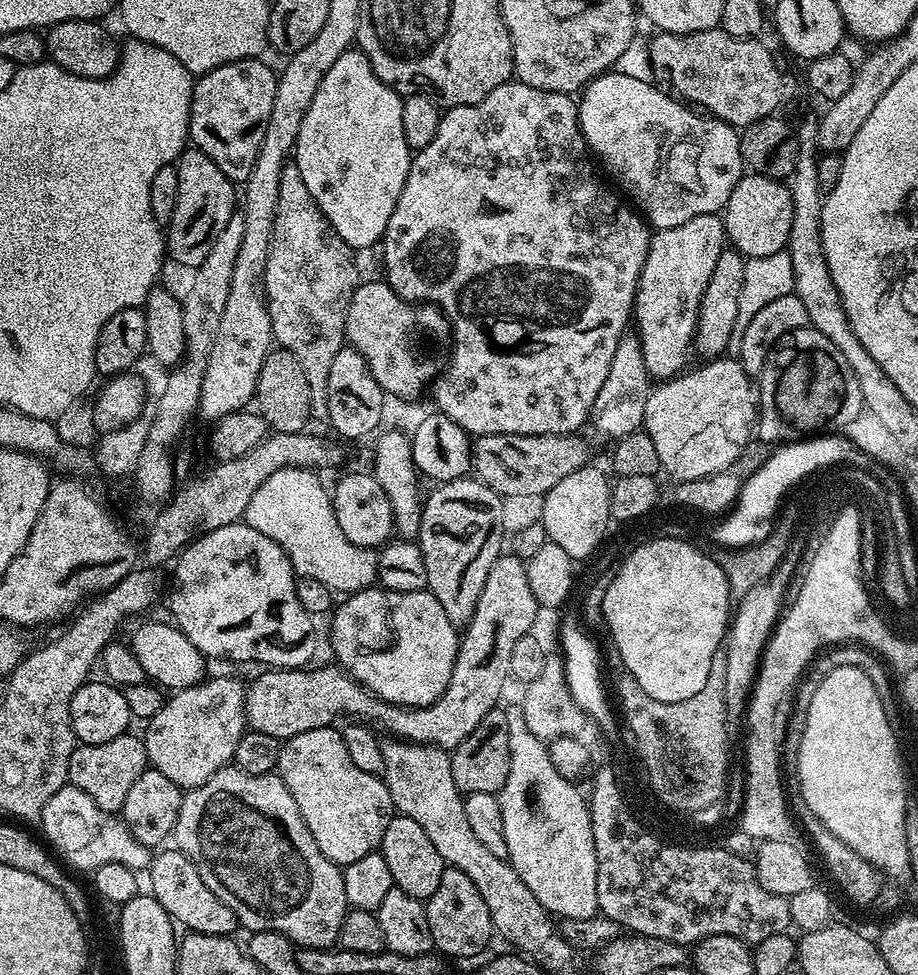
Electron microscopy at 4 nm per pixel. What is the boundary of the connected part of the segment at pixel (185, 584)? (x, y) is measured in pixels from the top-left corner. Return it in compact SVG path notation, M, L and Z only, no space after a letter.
M246 522L239 524L231 524L230 526L222 526L218 530L210 530L205 536L198 536L191 544L185 547L184 551L179 553L176 564L176 585L171 585L170 595L167 597L168 604L172 607L171 619L177 628L182 630L182 634L186 634L186 638L190 638L190 642L194 642L194 646L198 646L198 650L205 658L212 656L221 656L224 660L249 660L252 664L264 664L269 669L303 669L305 667L304 660L308 660L312 656L312 624L314 618L302 606L302 602L298 602L298 590L296 589L297 574L292 568L290 558L282 550L282 546L278 546L278 542L274 542L270 538L266 538L266 534L262 534L258 530L254 530Z

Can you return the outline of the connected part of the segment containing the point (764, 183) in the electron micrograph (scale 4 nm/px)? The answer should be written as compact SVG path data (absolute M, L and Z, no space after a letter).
M745 174L736 183L734 190L730 190L730 198L724 203L722 209L724 235L727 243L747 259L763 258L766 255L777 254L778 251L787 249L793 213L794 202L791 201L791 190L785 181L775 180L769 176Z

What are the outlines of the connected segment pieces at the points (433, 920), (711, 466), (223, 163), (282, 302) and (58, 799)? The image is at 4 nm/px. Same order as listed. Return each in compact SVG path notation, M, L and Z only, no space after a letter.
M445 867L442 879L438 881L438 890L424 904L426 922L430 922L433 949L445 958L451 956L476 956L488 948L494 937L490 910L486 910L486 901L478 894L478 886L462 874L462 870Z
M712 358L701 364L704 364L701 368L693 367L671 380L657 383L646 398L642 431L650 434L650 439L658 449L661 469L665 473L668 471L673 481L706 478L726 470L744 452L754 436L754 425L758 419L758 396L753 381L740 365L739 359Z
M253 58L250 60L239 60L238 62L226 62L226 66L218 66L214 70L204 73L192 85L192 101L190 102L190 114L188 115L188 134L191 143L226 178L233 182L243 182L248 179L250 170L258 158L260 143L264 137L264 127L270 118L270 106L274 106L276 97L276 77L277 73L272 72L268 64L263 64L263 59Z
M293 163L284 165L279 178L278 206L274 214L274 230L270 242L270 254L266 258L264 271L264 295L272 323L272 339L279 347L285 348L294 358L298 358L302 370L306 373L306 382L310 382L310 398L312 414L316 418L328 415L328 383L330 382L330 365L334 362L334 354L345 347L346 333L344 322L348 318L348 307L352 291L362 282L362 275L356 269L354 249L332 228L322 214L322 210L314 202L310 190L306 190L306 182Z
M65 784L58 790L58 794L54 794L54 798L50 798L50 802L46 802L38 824L44 827L43 839L50 845L51 851L69 869L77 868L80 872L91 874L110 862L118 862L133 870L147 869L150 863L150 849L142 846L142 842L130 834L123 819L102 810L98 802L90 798L90 794L78 790L72 784Z

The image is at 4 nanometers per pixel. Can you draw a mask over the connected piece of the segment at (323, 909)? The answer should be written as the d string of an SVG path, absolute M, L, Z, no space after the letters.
M229 766L218 770L205 784L197 788L187 789L183 793L184 801L178 810L178 822L174 833L175 847L180 849L194 866L198 866L198 874L210 890L214 890L214 898L222 898L230 910L234 910L236 923L241 929L248 928L249 933L253 932L277 932L292 941L301 948L331 948L339 941L342 922L350 911L350 905L346 898L346 886L344 885L344 874L341 865L334 863L322 850L318 850L318 842L314 842L314 834L306 826L302 818L302 810L298 810L298 802L294 802L294 794L286 790L286 782L278 774L267 772L266 774L246 774L242 769Z

